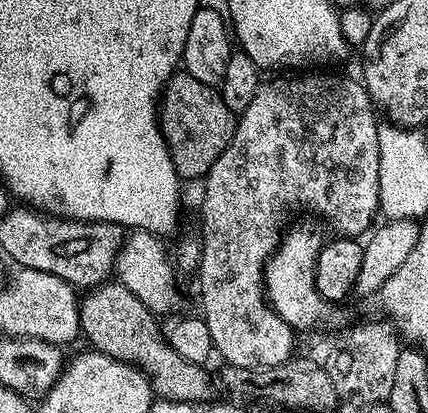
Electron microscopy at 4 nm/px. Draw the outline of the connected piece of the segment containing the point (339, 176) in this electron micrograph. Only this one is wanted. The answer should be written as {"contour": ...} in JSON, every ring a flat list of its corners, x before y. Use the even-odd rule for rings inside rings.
{"contour":[[307,71,304,73,291,73,289,77,277,77,275,79,264,80,262,85,255,93,254,100,248,105,245,111,240,112,238,116,236,133,233,134,231,142,227,145,227,149,223,149,223,153,215,161,215,165,211,165,209,174,204,176,203,184,205,183,205,196,201,199,201,239,200,239,200,249,201,258,199,260,199,272,201,271,201,308,199,308,200,314,207,321,207,329,211,329,211,341,213,342,214,352,218,356,222,355,224,362,231,366,245,366,245,367,271,367,275,366,277,363,282,361,283,357,289,357,294,354,295,349,293,349,293,335,295,335,295,329,290,323,285,321,283,317,279,317,279,313,275,313,275,309,269,306,267,302,267,296,265,293,265,264,268,263,269,258,273,255,274,251,277,249,278,243,281,242,283,238,283,228,286,226,285,214,288,213,289,207,306,207,309,211,314,211,317,215,322,215,331,226,334,227,336,234,341,237,361,237,361,234,368,232,370,228,374,226,373,218,378,218,379,208,381,202,379,201,379,139,378,139,378,129,380,127,379,119,376,119,375,113,377,113,375,104,369,95,369,91,366,90,364,84,357,78,351,79,343,75,333,75,325,71]]}

